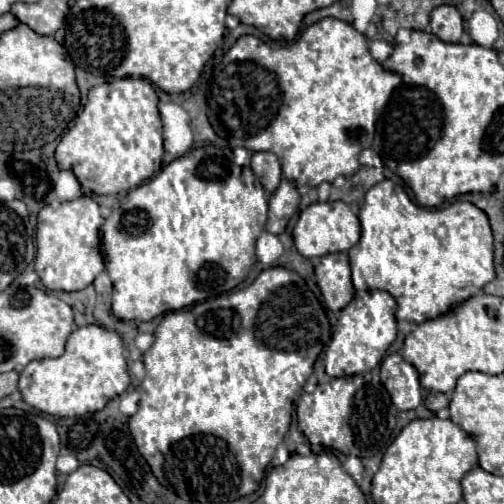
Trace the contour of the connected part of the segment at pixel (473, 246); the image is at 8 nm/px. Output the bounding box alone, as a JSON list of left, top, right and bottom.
[348,180,496,324]

